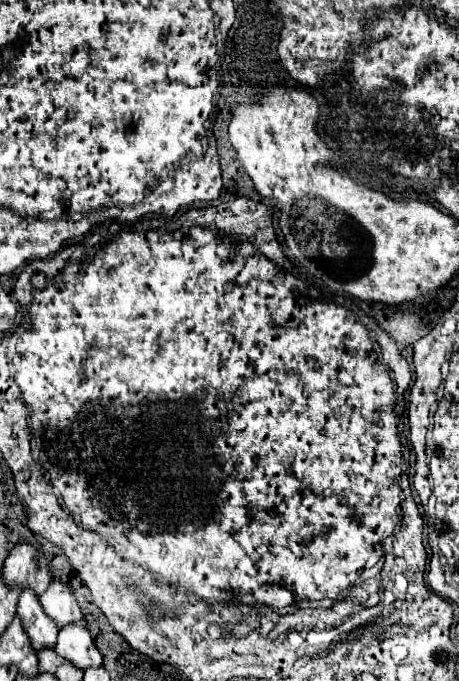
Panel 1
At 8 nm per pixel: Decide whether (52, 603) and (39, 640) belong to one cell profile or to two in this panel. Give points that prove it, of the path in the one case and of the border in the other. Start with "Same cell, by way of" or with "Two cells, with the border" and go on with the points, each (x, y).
Two cells, with the border (39, 597), (39, 602), (41, 603), (41, 606), (43, 607), (45, 614), (49, 618), (51, 618), (53, 622), (55, 622), (57, 628), (59, 629)

